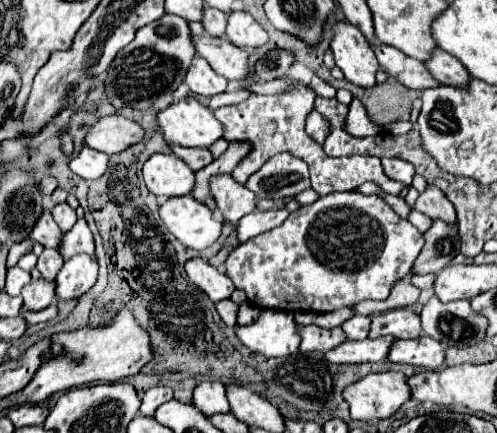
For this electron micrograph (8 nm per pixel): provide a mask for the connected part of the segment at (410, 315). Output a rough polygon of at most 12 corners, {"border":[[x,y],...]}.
{"border":[[412,308],[370,318],[370,338],[418,338],[420,322]]}

